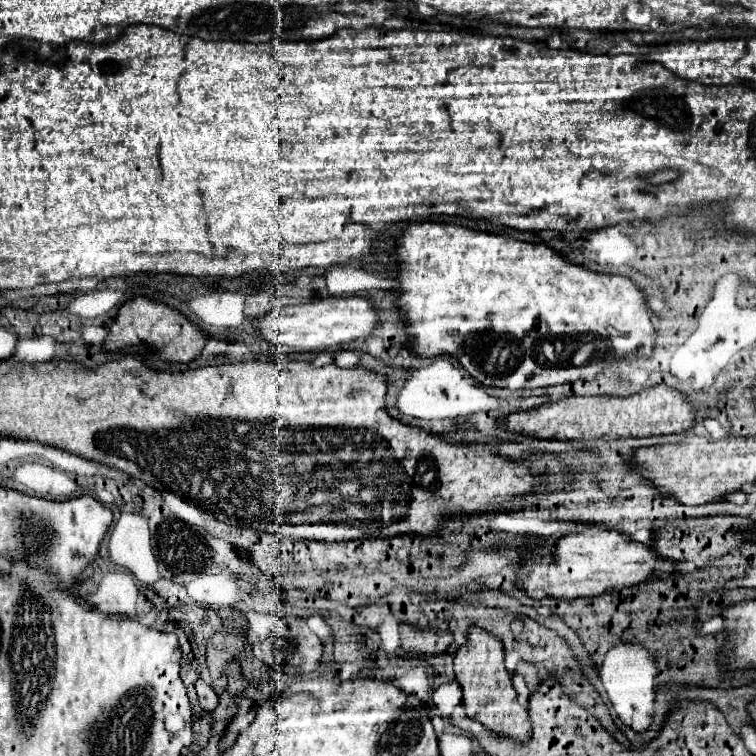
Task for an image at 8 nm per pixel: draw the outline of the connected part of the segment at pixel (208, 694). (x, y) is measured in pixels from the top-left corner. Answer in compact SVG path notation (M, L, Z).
M199 679L199 681L195 683L195 689L197 689L197 701L199 701L199 705L201 705L205 711L213 711L213 709L217 707L217 695L215 695L213 687L211 687L207 681Z

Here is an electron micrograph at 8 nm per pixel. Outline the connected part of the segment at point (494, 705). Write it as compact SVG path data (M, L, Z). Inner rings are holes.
M469 625L467 645L455 651L455 665L453 665L455 679L463 689L465 713L469 717L479 719L487 729L495 733L503 733L519 741L529 741L531 735L529 713L525 705L519 705L517 691L511 685L511 673L505 669L503 663L503 655L505 655L503 643L495 635L477 625Z

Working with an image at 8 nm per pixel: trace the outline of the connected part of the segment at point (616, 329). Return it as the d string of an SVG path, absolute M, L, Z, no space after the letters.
M423 221L411 225L399 239L399 309L403 313L403 319L409 321L407 337L411 341L411 349L421 357L435 357L441 353L453 355L471 377L475 377L481 385L487 387L507 387L507 389L535 389L535 387L547 387L557 383L569 383L577 379L593 381L599 373L605 369L611 369L613 365L621 363L623 359L639 359L639 357L651 357L655 347L653 341L657 337L657 331L651 321L651 307L647 303L647 295L643 289L635 285L631 277L625 275L609 275L609 273L595 273L589 271L583 265L571 263L565 255L557 253L549 245L535 245L527 241L513 239L507 233L491 233L491 231L479 231L469 229L465 225L457 223L439 223L439 221Z

